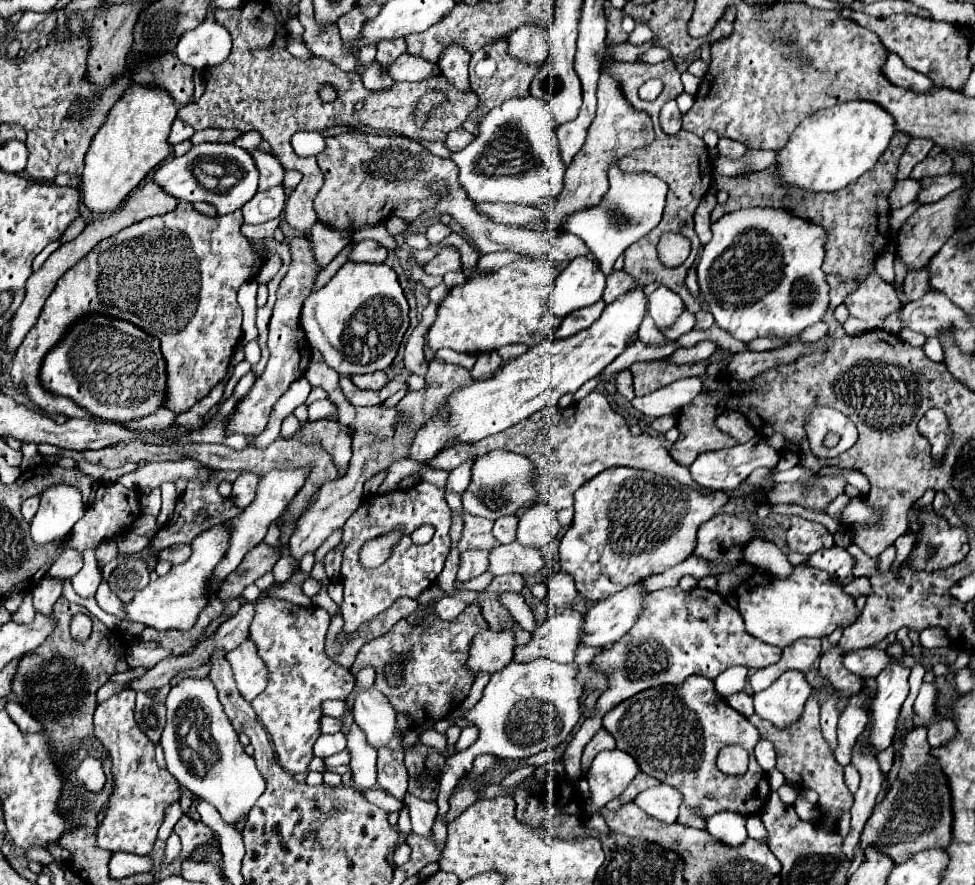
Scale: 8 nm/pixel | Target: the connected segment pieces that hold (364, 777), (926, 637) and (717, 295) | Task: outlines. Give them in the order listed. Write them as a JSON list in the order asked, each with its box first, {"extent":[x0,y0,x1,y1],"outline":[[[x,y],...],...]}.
[{"extent":[348,725,376,789],"outline":[[[352,725],[348,733],[348,751],[350,751],[350,769],[356,789],[370,789],[376,785],[376,751],[364,743],[360,729]]]},{"extent":[920,627,950,647],"outline":[[[926,627],[920,633],[920,643],[924,647],[946,647],[950,645],[950,639],[946,637],[944,627]]]},{"extent":[696,207,830,343],"outline":[[[752,207],[732,211],[712,223],[712,239],[704,245],[696,273],[700,295],[706,299],[710,313],[718,327],[728,331],[734,339],[750,343],[758,337],[780,337],[796,339],[800,333],[824,319],[830,307],[830,285],[822,271],[826,255],[828,229],[818,223],[796,217],[788,209],[774,207]]]}]

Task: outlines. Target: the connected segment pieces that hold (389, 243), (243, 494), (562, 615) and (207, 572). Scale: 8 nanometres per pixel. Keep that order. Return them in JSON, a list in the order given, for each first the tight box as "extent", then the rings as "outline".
[{"extent":[354,223,398,251],"outline":[[[378,223],[378,225],[372,225],[372,227],[364,227],[364,229],[360,229],[358,233],[354,233],[354,241],[360,241],[360,239],[376,239],[376,241],[382,243],[388,251],[396,251],[396,249],[398,249],[396,241],[388,235],[384,223]]]},{"extent":[232,471,262,507],"outline":[[[240,471],[236,481],[234,481],[234,489],[232,489],[232,497],[234,497],[234,503],[238,507],[246,507],[254,501],[256,497],[256,487],[260,483],[262,475],[258,473],[252,473],[252,471]]]},{"extent":[514,609,584,663],"outline":[[[562,609],[532,633],[528,645],[514,649],[514,661],[526,663],[546,657],[556,663],[572,663],[584,635],[584,615],[576,609]]]},{"extent":[126,523,232,631],"outline":[[[228,523],[214,525],[214,527],[206,529],[204,533],[200,533],[190,545],[192,555],[186,563],[172,567],[168,575],[158,577],[156,581],[152,581],[150,585],[146,585],[142,591],[136,593],[136,597],[126,605],[128,619],[140,621],[158,631],[168,631],[168,629],[188,631],[188,629],[192,629],[200,611],[208,605],[210,599],[218,597],[218,593],[220,593],[220,587],[224,581],[220,581],[216,585],[216,589],[212,589],[214,587],[212,573],[214,573],[218,561],[222,561],[222,557],[226,555],[228,547],[230,547],[230,537],[232,537],[232,525],[228,525]]]}]

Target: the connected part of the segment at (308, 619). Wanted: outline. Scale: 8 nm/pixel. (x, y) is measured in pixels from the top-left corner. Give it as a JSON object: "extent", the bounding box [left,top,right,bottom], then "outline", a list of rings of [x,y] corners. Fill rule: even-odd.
{"extent":[250,599,354,775],"outline":[[[266,599],[266,601],[258,603],[254,621],[250,625],[250,637],[256,643],[260,657],[264,659],[264,663],[270,671],[268,687],[262,691],[260,697],[256,697],[252,701],[252,707],[271,736],[280,765],[292,775],[308,773],[308,765],[314,757],[312,747],[314,747],[316,739],[320,737],[320,725],[318,725],[318,721],[322,717],[320,703],[326,699],[346,699],[354,687],[352,673],[348,669],[340,667],[338,663],[334,663],[332,659],[328,659],[328,655],[324,653],[324,637],[326,637],[330,619],[332,619],[330,613],[322,607],[296,607],[288,601]]]}

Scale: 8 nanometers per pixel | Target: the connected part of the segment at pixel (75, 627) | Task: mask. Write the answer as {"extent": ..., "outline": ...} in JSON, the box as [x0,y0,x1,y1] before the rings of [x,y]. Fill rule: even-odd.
{"extent":[70,613,92,643],"outline":[[[78,613],[78,619],[70,621],[70,635],[74,641],[84,643],[92,633],[92,619],[84,613]]]}

